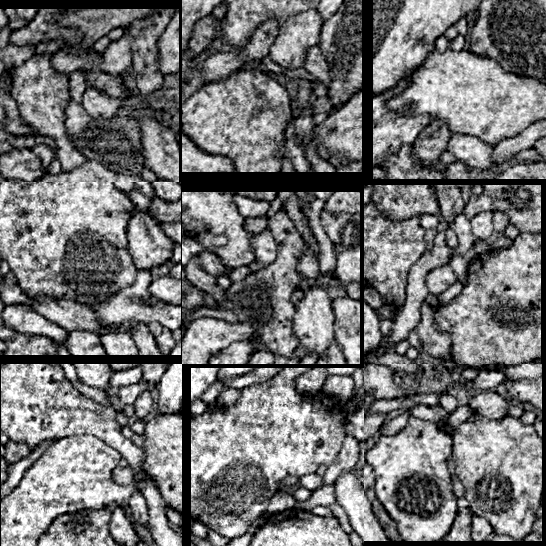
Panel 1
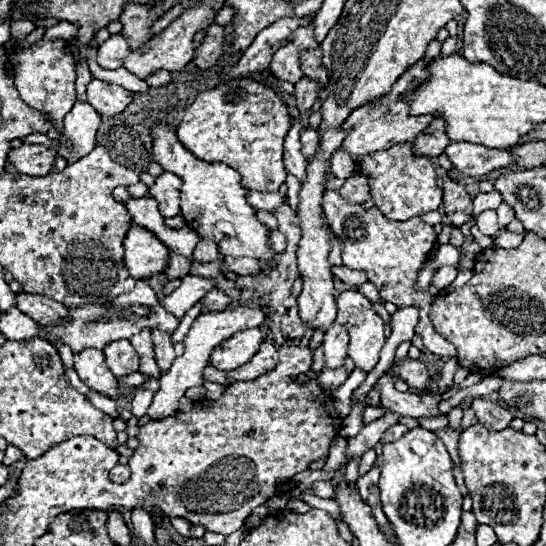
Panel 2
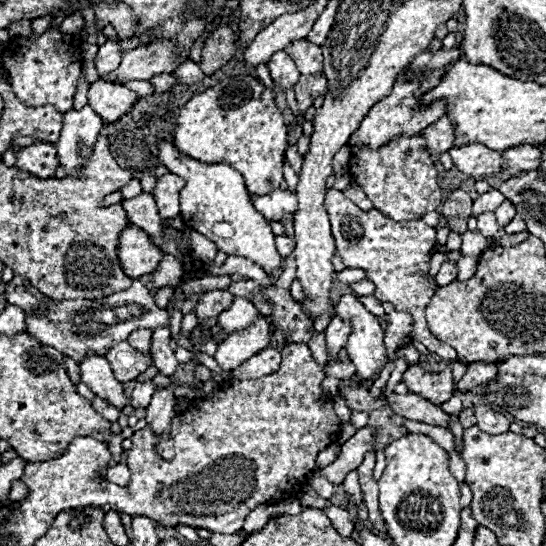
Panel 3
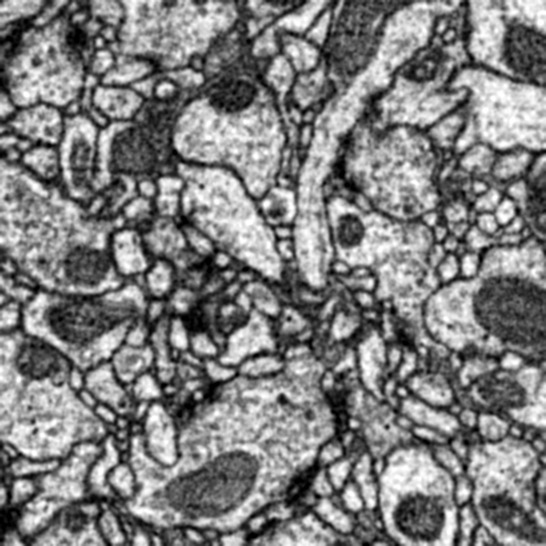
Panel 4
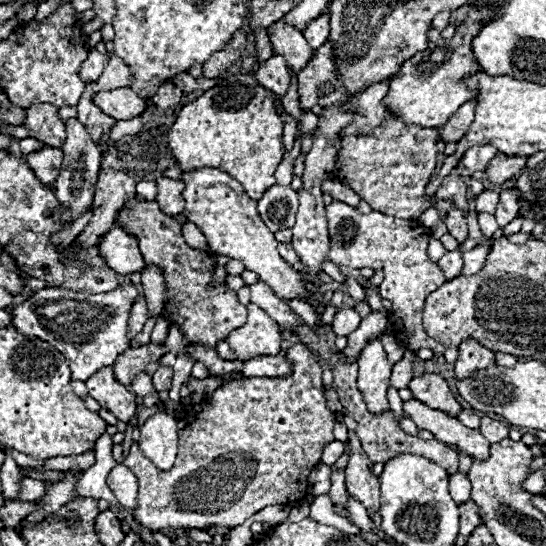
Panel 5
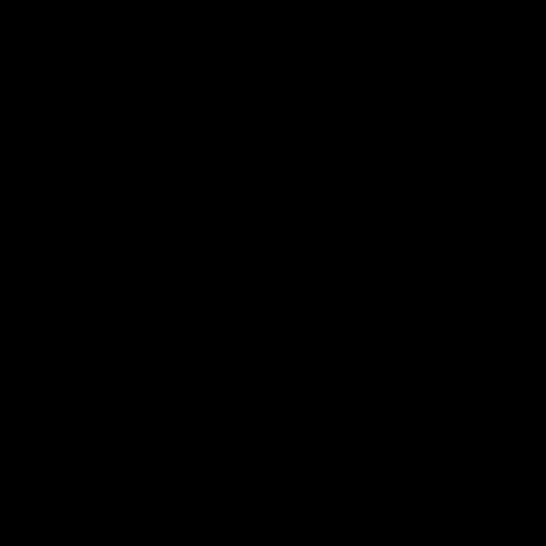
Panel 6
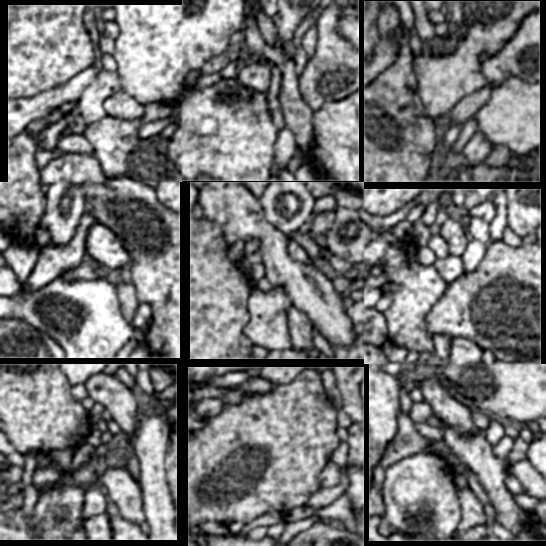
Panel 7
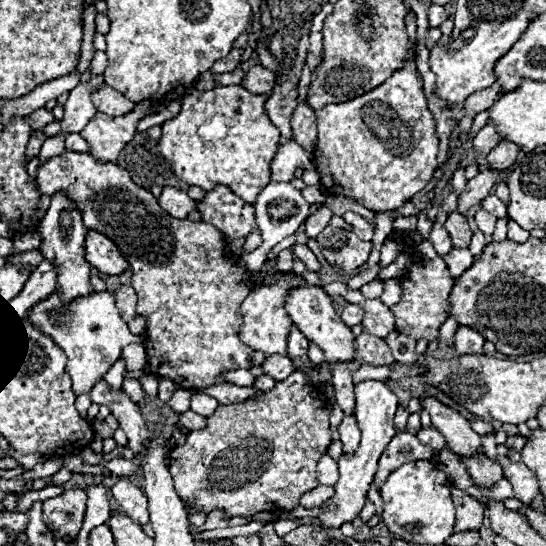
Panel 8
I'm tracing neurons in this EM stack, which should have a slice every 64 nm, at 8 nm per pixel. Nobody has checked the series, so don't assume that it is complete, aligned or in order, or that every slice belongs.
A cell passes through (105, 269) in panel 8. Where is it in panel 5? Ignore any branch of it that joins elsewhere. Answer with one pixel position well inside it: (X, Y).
(119, 250)

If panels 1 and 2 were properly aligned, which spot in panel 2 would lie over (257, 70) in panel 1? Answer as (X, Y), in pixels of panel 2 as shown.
(260, 80)

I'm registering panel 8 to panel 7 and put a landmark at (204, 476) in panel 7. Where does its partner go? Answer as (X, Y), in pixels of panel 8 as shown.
(198, 473)

